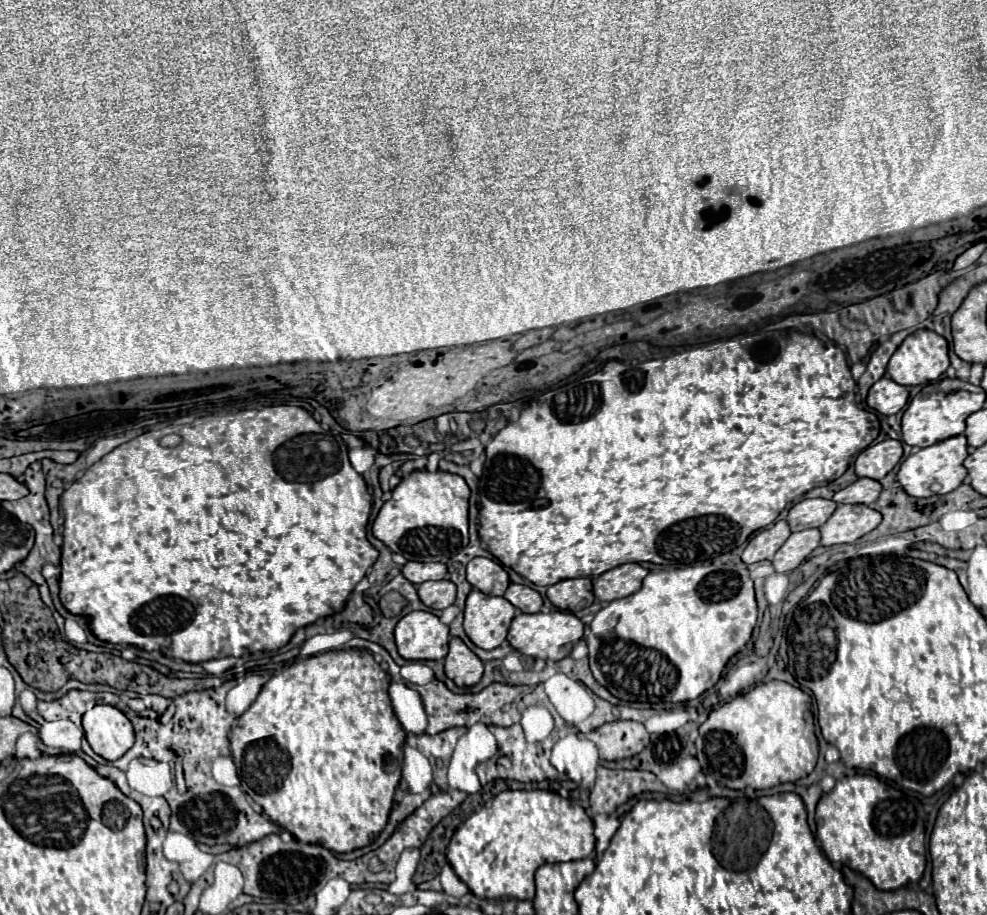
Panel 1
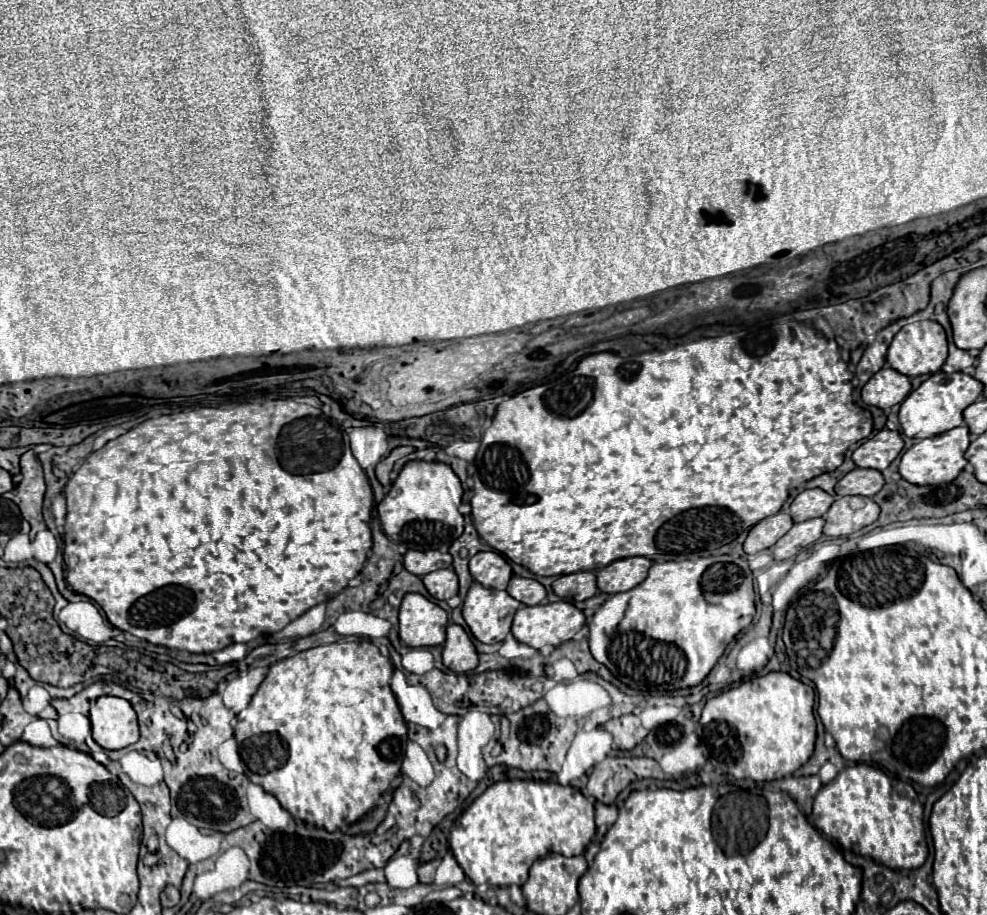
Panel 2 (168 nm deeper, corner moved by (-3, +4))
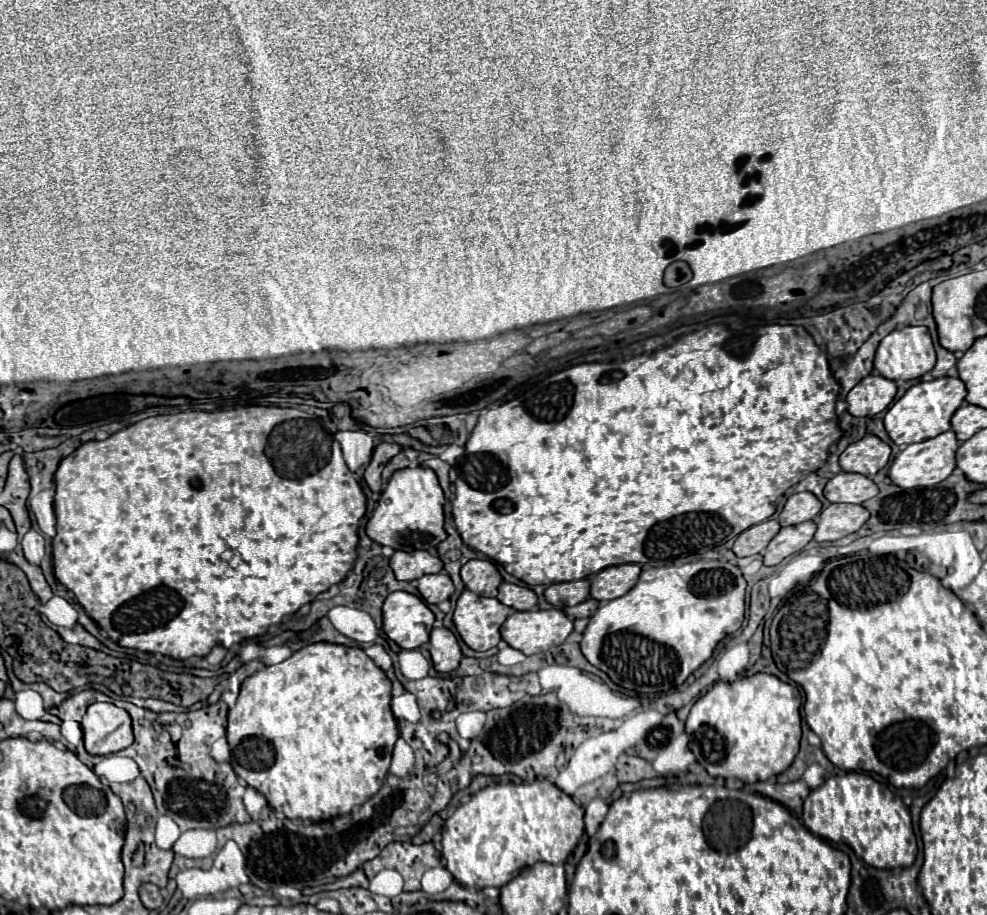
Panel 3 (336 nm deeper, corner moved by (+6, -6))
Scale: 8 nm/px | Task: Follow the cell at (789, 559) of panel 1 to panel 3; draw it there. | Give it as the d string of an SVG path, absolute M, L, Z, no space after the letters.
M802 522L796 526L786 526L780 528L780 532L770 540L770 544L764 550L764 564L766 566L776 566L780 564L784 558L802 552L806 548L806 544L814 538L816 532L816 524L810 522Z

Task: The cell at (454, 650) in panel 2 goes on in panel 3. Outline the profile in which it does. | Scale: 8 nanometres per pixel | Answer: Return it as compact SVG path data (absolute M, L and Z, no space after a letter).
M432 628L430 632L430 656L434 662L434 668L442 674L448 674L458 668L462 660L462 652L458 646L456 636L448 628Z

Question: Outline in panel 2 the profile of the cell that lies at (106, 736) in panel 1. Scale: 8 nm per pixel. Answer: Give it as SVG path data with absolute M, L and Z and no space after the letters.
M101 696L89 710L93 740L105 750L121 750L139 740L137 714L123 698Z

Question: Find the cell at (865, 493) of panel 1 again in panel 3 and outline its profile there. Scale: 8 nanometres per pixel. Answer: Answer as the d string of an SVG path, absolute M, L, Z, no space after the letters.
M840 472L828 480L824 486L824 496L830 502L848 502L848 504L862 504L868 498L878 494L878 486L862 474L856 472Z

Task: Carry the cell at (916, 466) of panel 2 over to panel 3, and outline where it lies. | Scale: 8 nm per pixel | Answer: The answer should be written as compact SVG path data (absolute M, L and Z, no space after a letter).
M952 430L942 432L934 438L928 438L924 442L916 442L916 444L908 444L890 464L888 476L896 486L902 488L922 488L922 486L936 486L938 482L942 482L944 478L948 478L952 474L952 470L956 468L956 450L958 450L958 440L956 434Z

